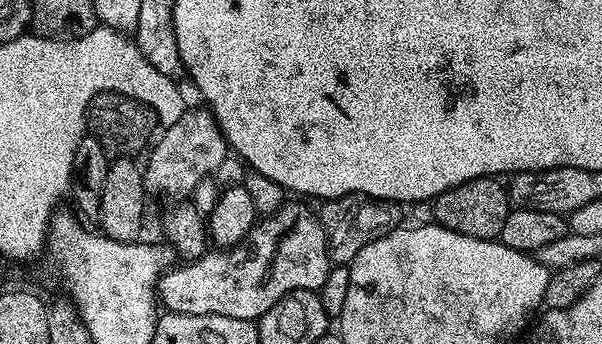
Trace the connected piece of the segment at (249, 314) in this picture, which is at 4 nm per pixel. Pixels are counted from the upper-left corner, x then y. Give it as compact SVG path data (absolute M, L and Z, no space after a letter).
M264 217L256 221L255 227L236 246L215 248L188 261L180 278L177 271L171 270L168 274L166 271L160 277L157 287L157 298L162 309L167 312L180 309L180 290L183 293L183 302L187 305L184 306L186 313L189 314L216 314L255 322L262 314L269 312L269 308L273 308L277 300L297 290L297 284L289 284L287 288L277 292L277 276L275 276L277 266L269 264L269 258L275 246L275 236L279 236L273 222L275 220Z

